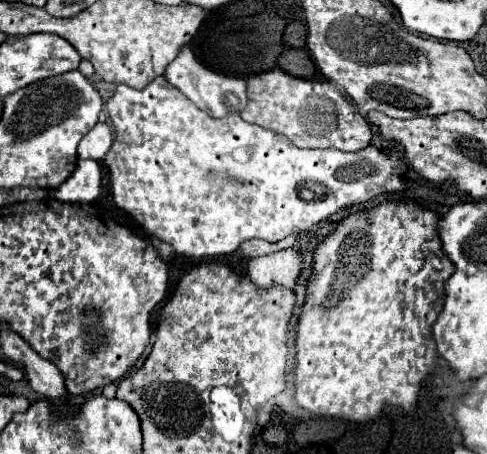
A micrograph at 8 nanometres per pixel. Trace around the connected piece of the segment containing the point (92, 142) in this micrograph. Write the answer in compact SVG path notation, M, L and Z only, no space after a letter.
M96 123L78 143L78 157L80 159L94 159L100 161L112 145L112 133L106 123Z

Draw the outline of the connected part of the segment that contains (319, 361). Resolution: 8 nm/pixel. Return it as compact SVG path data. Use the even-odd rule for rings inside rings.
M382 201L382 203L374 205L372 209L362 209L362 211L356 211L356 213L350 213L348 217L344 217L340 223L336 223L334 231L330 235L322 237L322 241L316 245L314 255L312 255L312 273L306 283L306 299L304 299L295 328L295 363L291 363L293 367L289 368L293 370L290 373L294 378L294 399L302 409L306 409L308 413L318 415L318 417L336 417L336 419L344 419L344 421L372 421L380 415L382 405L386 405L386 403L402 407L404 411L412 411L416 407L422 381L436 369L438 361L442 359L436 351L432 325L436 323L436 319L444 307L444 299L446 299L444 283L454 273L450 257L442 251L442 241L438 235L438 219L440 217L436 213L422 209L414 201Z

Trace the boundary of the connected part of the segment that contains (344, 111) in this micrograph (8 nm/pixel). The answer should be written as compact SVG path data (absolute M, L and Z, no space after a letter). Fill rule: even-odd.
M270 69L248 77L248 97L248 107L240 113L240 117L268 131L286 135L298 147L356 153L370 145L372 131L368 121L334 83L306 81L292 77L282 69Z

